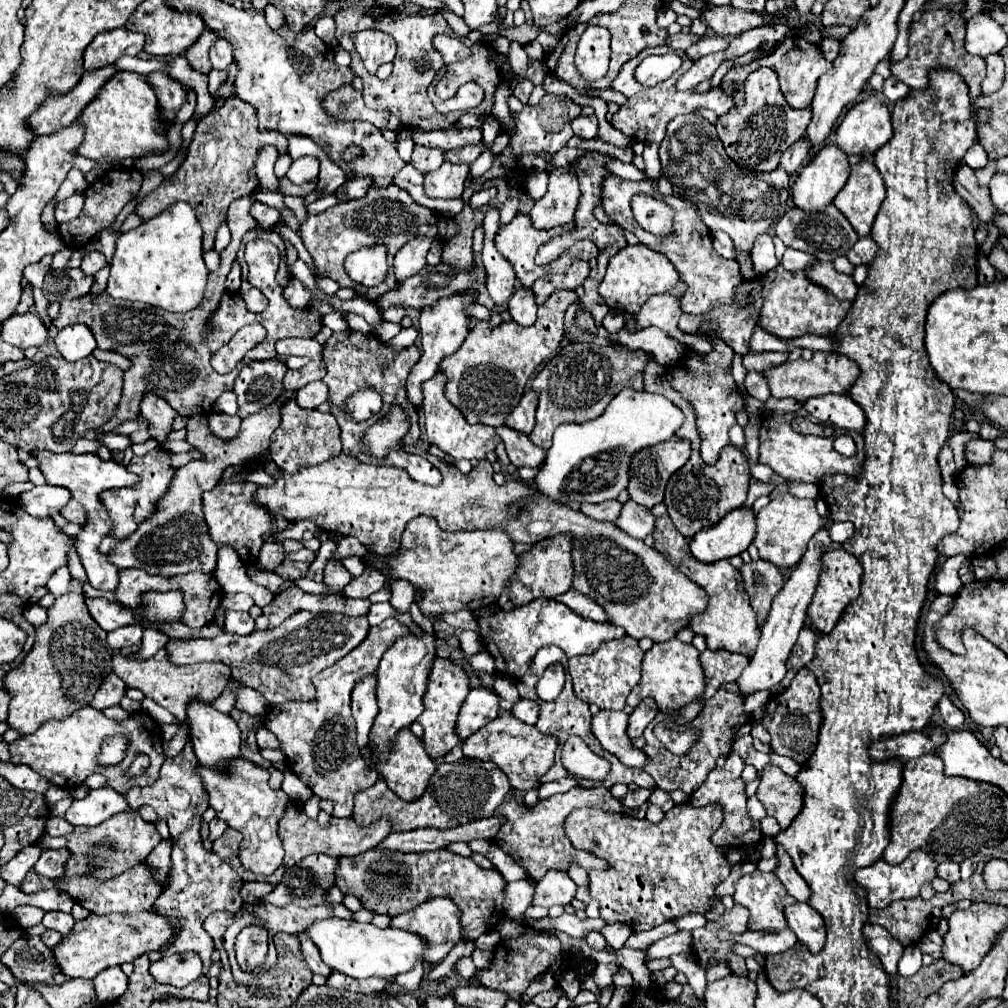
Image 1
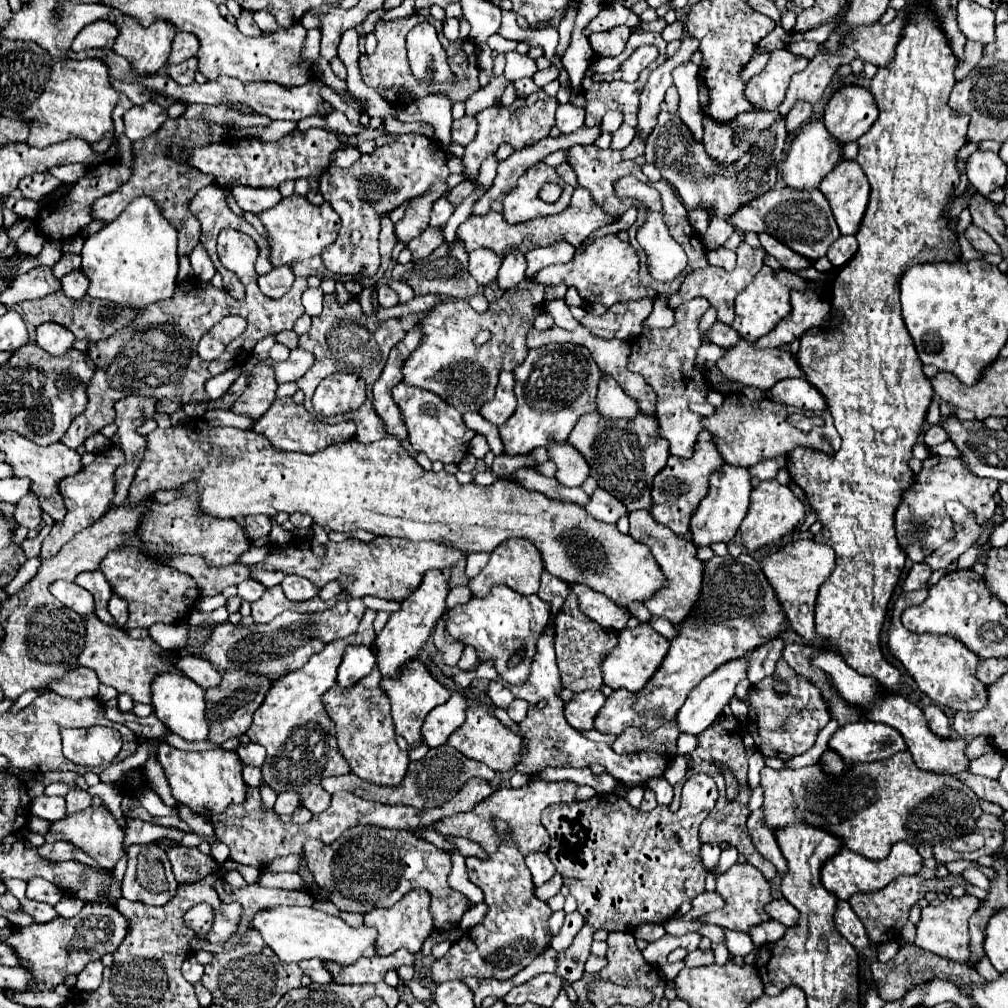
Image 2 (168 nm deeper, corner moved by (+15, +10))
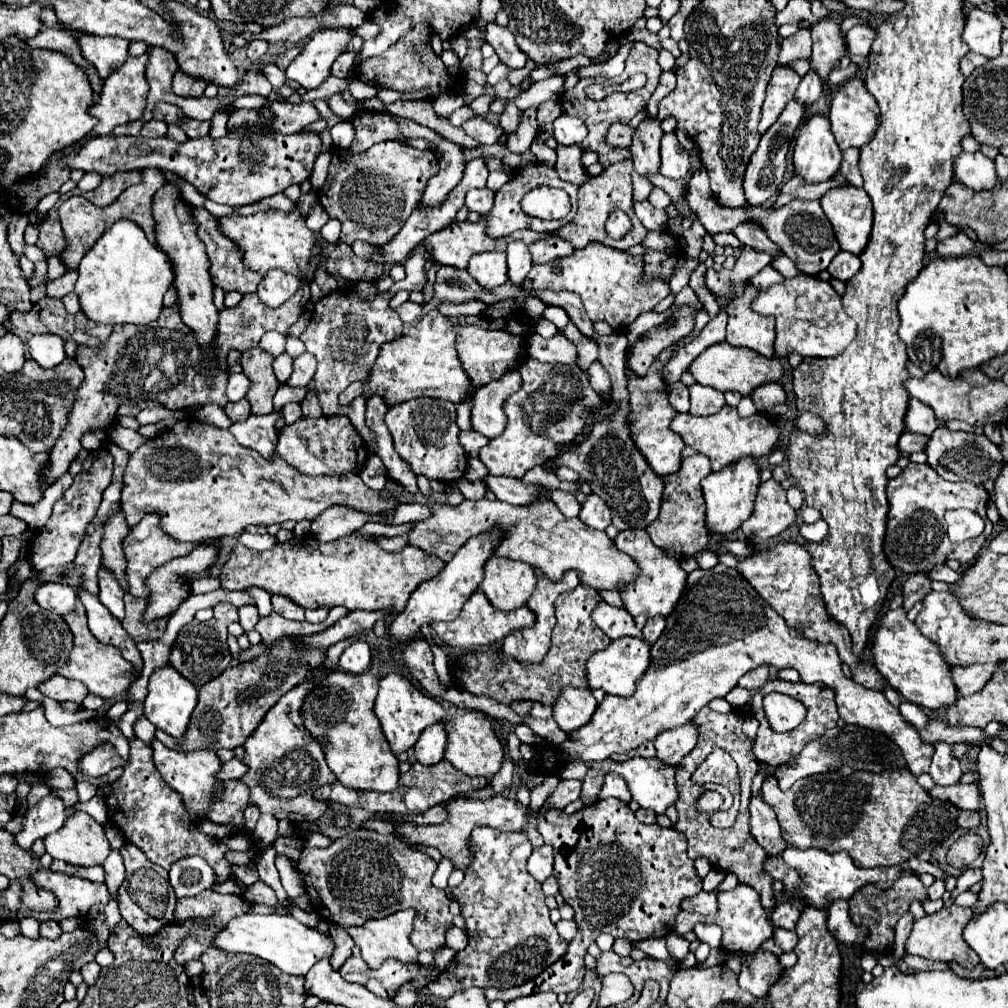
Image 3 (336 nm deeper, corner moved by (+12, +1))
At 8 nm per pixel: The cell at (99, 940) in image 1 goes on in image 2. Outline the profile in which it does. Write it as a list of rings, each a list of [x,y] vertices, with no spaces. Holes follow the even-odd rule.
[[[89,902],[89,904],[83,906],[83,910],[77,916],[73,916],[73,918],[55,918],[55,920],[45,922],[45,924],[25,926],[15,936],[5,940],[5,944],[9,944],[15,950],[15,954],[21,960],[21,966],[25,966],[33,972],[35,982],[37,982],[37,986],[33,986],[33,990],[39,992],[39,990],[53,990],[57,984],[63,982],[65,976],[79,974],[89,962],[99,960],[107,952],[115,952],[119,948],[119,944],[123,942],[123,938],[127,936],[127,932],[129,932],[129,920],[117,910],[115,904]]]

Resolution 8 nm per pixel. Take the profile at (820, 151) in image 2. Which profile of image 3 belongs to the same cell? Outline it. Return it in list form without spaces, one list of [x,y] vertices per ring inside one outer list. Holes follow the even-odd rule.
[[[818,111],[800,129],[794,143],[796,173],[808,183],[828,181],[840,167],[842,151],[830,131],[828,111]]]

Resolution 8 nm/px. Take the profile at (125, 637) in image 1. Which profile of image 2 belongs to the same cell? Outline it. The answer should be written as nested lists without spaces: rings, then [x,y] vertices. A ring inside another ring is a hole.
[[[113,594],[113,598],[109,600],[109,612],[115,618],[117,626],[125,628],[125,622],[127,622],[127,602],[121,600],[121,598],[115,598],[115,594]]]

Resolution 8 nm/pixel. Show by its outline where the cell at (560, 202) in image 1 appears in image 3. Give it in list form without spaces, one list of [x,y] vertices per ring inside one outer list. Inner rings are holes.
[[[524,165],[524,167],[516,169],[514,175],[512,175],[512,179],[496,191],[494,207],[492,207],[492,209],[488,211],[488,215],[486,215],[486,221],[488,221],[488,225],[486,225],[486,235],[490,235],[490,237],[496,239],[496,237],[506,237],[506,235],[510,235],[510,233],[514,233],[514,231],[518,231],[518,229],[532,229],[532,231],[536,231],[536,233],[550,233],[550,231],[556,231],[556,229],[564,227],[564,223],[568,223],[568,221],[572,219],[572,215],[576,215],[576,205],[574,205],[574,203],[572,203],[572,211],[570,211],[564,219],[560,219],[560,221],[542,221],[542,219],[528,217],[526,213],[522,213],[522,211],[520,211],[520,199],[522,199],[528,191],[532,191],[534,187],[538,187],[538,185],[550,185],[550,187],[566,189],[566,191],[570,191],[570,197],[576,199],[576,189],[578,189],[578,187],[576,187],[576,185],[570,185],[570,183],[564,183],[562,179],[558,179],[558,175],[556,175],[554,169],[544,167],[544,165]]]

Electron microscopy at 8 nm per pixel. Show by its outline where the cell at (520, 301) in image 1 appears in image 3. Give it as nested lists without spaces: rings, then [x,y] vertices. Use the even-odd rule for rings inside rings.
[[[512,241],[506,253],[508,253],[508,277],[512,283],[520,285],[532,267],[528,245],[524,241]]]

